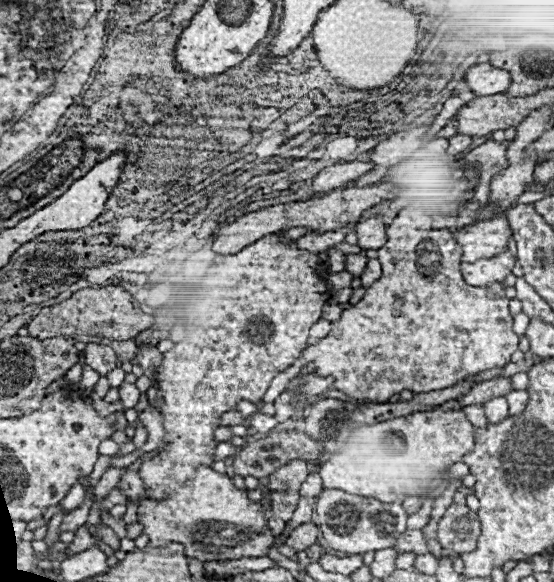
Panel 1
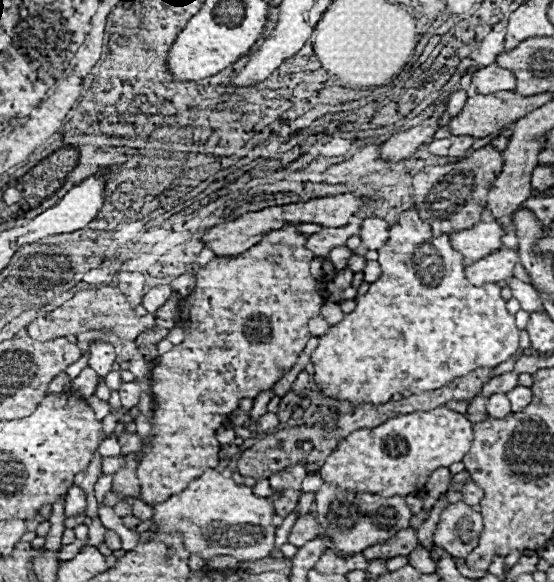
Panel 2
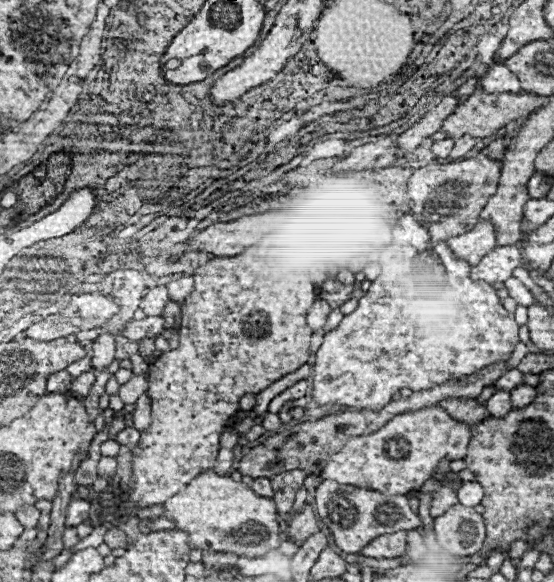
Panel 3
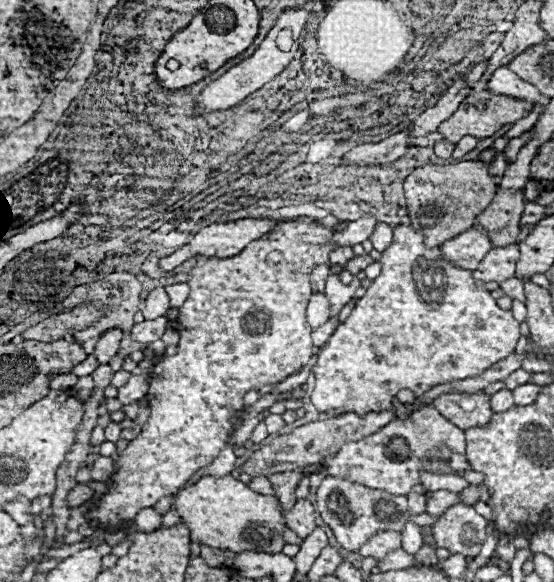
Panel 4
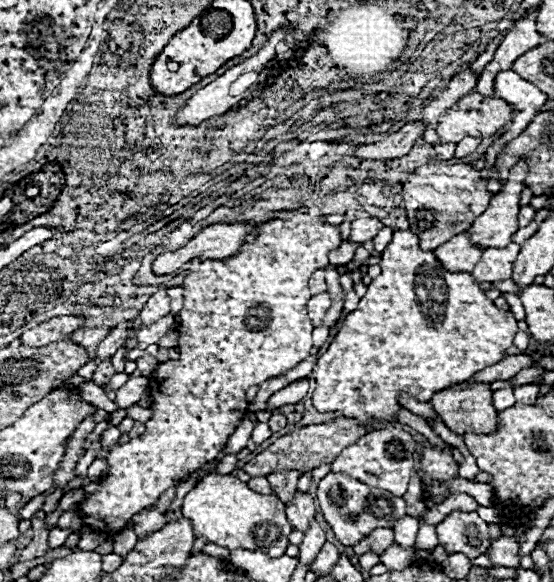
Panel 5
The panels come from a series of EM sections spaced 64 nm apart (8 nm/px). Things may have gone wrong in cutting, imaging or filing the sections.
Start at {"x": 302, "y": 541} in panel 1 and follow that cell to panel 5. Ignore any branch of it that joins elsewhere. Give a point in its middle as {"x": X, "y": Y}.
{"x": 300, "y": 513}

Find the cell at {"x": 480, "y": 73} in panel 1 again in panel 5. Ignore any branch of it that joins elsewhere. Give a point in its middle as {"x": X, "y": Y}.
{"x": 529, "y": 102}

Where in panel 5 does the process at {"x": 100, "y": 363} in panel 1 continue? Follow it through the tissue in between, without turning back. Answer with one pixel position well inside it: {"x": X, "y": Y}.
{"x": 110, "y": 345}

